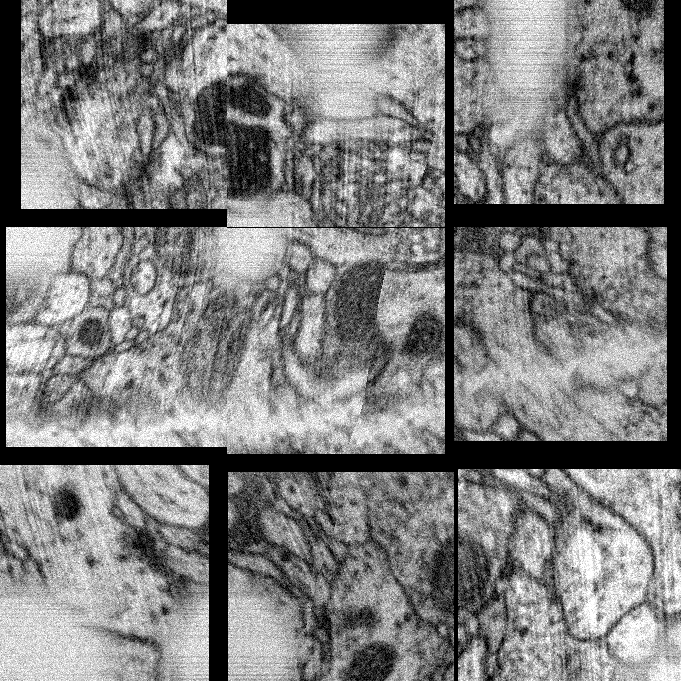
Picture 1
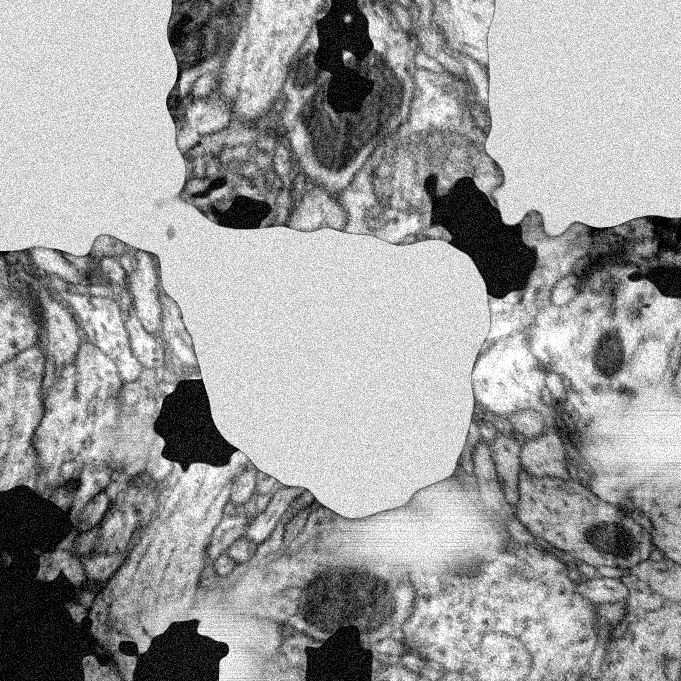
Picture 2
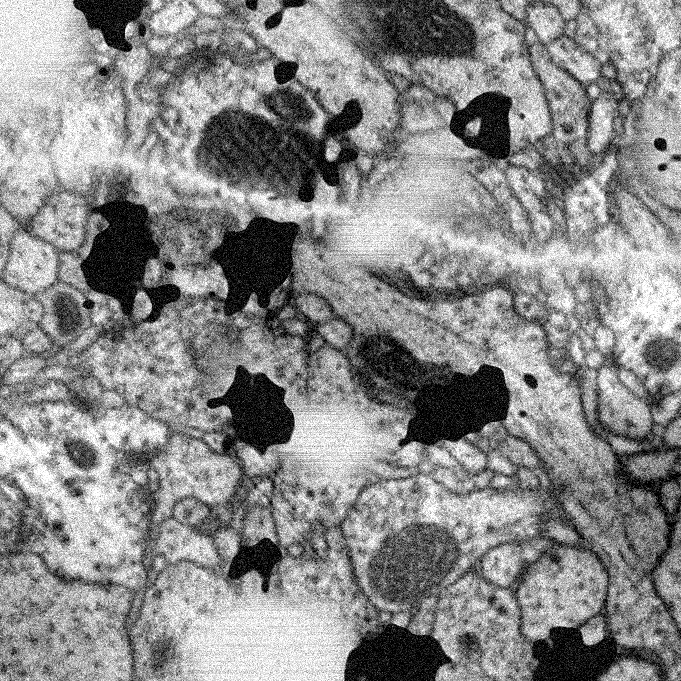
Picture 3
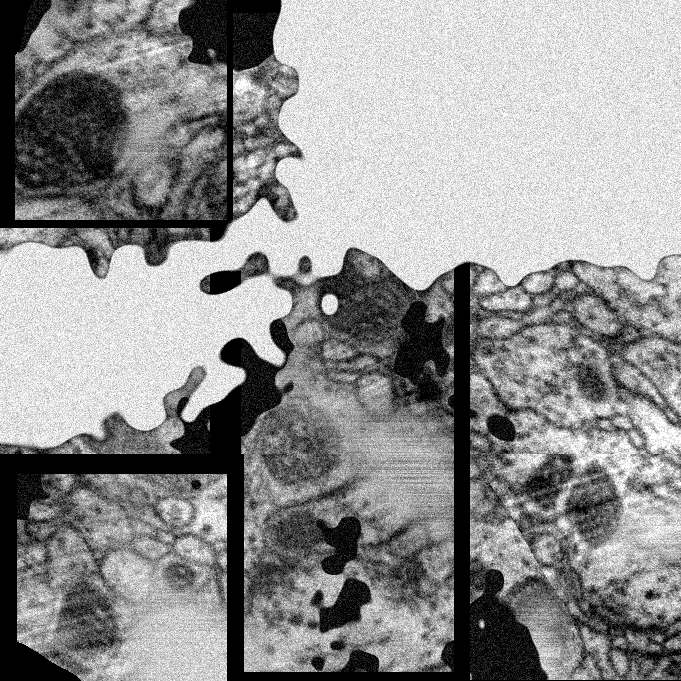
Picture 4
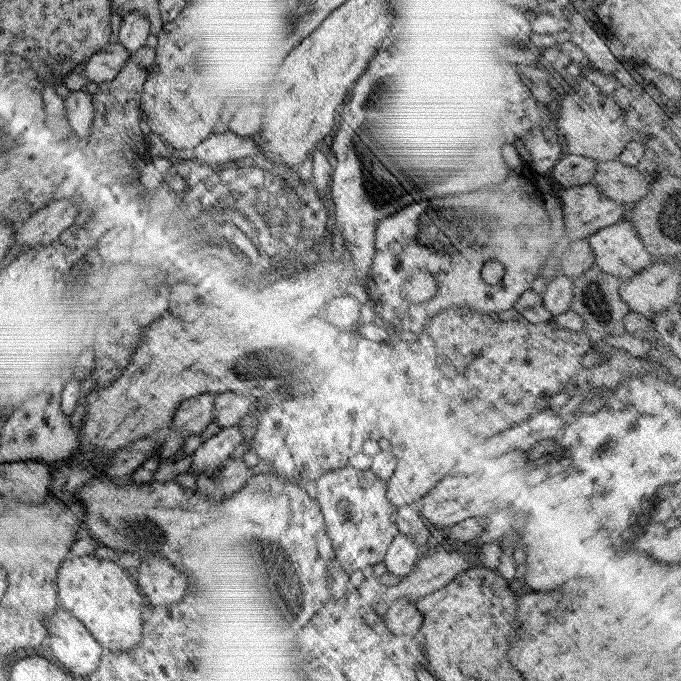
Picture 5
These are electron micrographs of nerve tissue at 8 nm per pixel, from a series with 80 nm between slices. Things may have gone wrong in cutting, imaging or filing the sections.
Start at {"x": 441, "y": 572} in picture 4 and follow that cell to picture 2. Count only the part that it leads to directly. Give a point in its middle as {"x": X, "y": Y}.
{"x": 544, "y": 457}

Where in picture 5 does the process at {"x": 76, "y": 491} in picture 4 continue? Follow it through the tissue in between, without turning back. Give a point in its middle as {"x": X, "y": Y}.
{"x": 586, "y": 212}

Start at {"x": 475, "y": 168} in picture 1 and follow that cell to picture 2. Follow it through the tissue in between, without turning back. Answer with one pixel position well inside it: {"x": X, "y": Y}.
{"x": 142, "y": 285}

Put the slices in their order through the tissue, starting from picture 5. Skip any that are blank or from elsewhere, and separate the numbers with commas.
5, 3, 2, 1, 4

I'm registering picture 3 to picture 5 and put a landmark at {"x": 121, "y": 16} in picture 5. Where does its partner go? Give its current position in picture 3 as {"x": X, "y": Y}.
{"x": 570, "y": 14}

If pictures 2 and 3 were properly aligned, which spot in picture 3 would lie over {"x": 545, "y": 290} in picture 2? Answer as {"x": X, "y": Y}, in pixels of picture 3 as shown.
{"x": 123, "y": 390}

